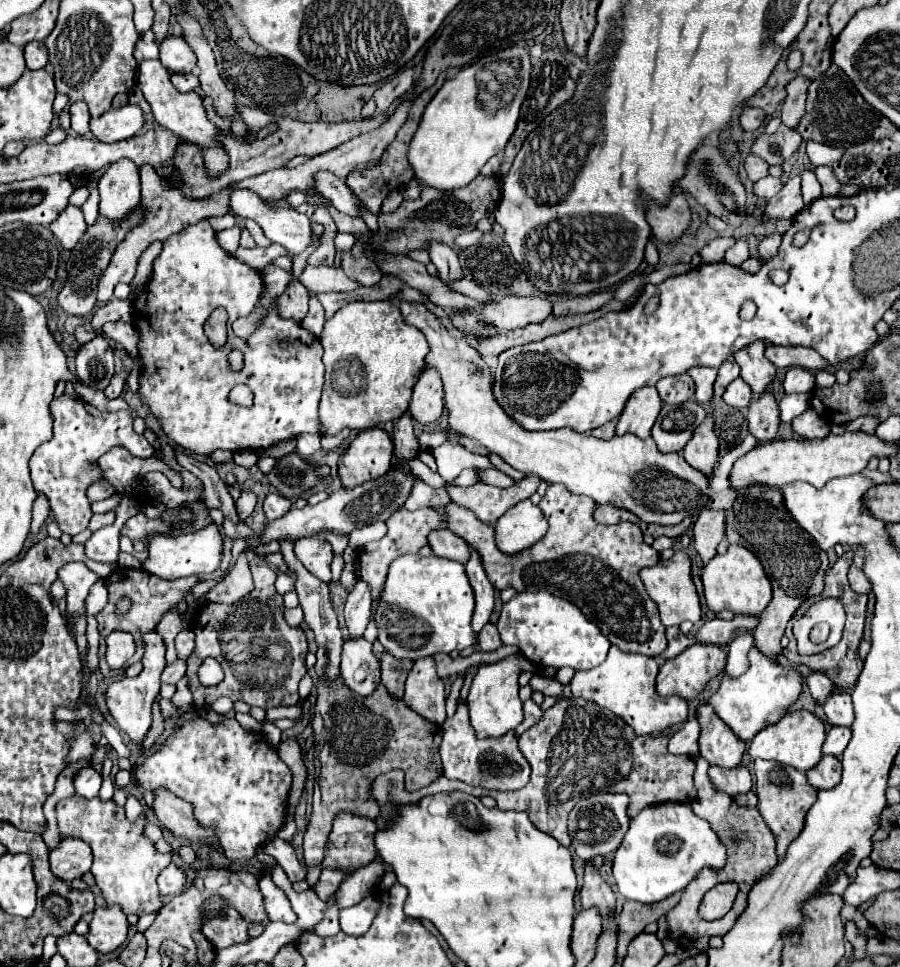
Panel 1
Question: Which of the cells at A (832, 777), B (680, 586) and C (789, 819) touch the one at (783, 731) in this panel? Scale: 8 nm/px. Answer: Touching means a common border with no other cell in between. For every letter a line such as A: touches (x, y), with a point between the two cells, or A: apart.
A: touches (816, 764)
B: apart
C: touches (780, 762)

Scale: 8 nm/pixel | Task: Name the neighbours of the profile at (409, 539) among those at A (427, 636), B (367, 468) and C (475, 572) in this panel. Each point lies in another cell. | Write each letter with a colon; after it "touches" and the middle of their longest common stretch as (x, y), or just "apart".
A: touches (390, 565)
B: apart
C: apart

